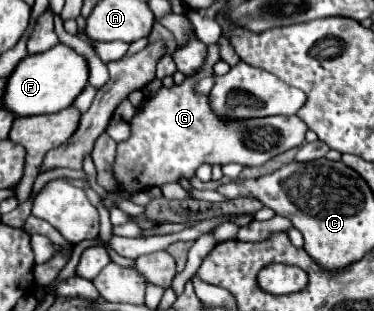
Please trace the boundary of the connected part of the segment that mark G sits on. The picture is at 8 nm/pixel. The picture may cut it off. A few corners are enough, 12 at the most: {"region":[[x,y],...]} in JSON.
{"region":[[196,84],[144,98],[104,208],[202,164],[262,166],[304,142],[298,116],[220,118]]}

